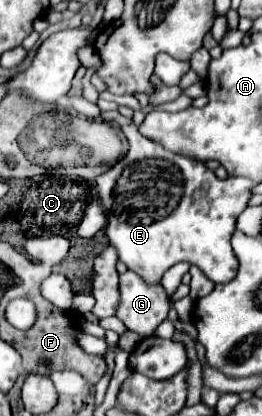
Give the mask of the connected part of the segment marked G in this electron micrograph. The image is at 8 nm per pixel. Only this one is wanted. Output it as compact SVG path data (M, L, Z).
M127 270L127 272L119 274L119 306L117 306L117 318L131 332L137 332L141 338L151 336L155 332L155 328L167 318L167 312L169 312L169 298L167 298L165 288L161 284L147 284L133 270Z

